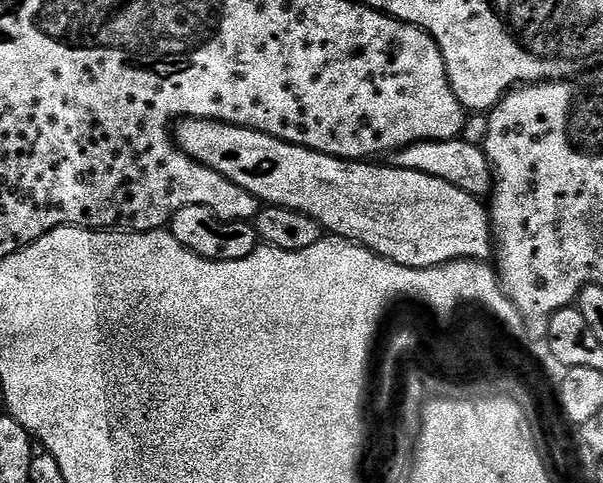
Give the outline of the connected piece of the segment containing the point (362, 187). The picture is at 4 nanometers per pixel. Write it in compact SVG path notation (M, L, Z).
M180 119L173 134L177 146L185 154L221 173L221 177L233 181L233 185L241 185L241 189L253 193L260 204L300 211L317 220L324 232L360 243L397 265L425 269L455 263L458 259L487 261L490 255L492 258L490 210L484 204L482 207L476 196L457 189L457 185L449 185L449 181L429 177L429 173L417 173L394 165L378 167L375 161L338 159L308 147L298 147L295 143L286 143L263 131L220 123L217 119Z

